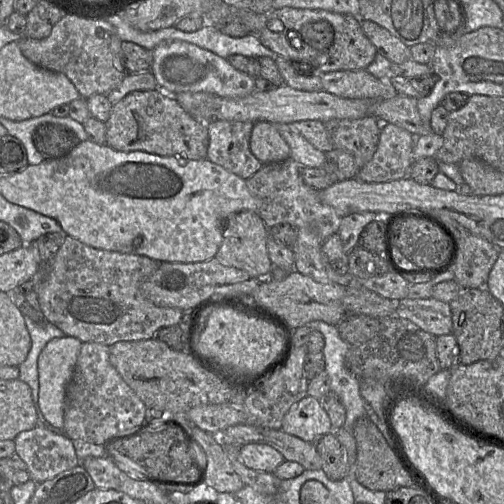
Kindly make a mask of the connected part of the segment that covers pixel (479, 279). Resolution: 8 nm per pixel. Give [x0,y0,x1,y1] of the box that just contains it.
[451,233,500,289]

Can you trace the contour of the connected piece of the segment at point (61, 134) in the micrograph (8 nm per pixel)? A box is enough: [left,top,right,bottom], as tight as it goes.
[34,125,80,159]

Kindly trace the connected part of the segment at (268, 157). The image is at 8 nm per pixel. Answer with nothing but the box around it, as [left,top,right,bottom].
[250,121,291,164]

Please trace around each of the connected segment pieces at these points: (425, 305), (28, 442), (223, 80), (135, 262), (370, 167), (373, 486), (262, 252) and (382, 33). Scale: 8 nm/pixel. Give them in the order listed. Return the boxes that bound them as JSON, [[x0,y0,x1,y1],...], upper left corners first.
[[396,297,453,337],[14,427,80,483],[152,41,256,98],[34,235,184,346],[357,123,416,182],[353,417,415,492],[216,211,272,279],[361,20,411,64]]

